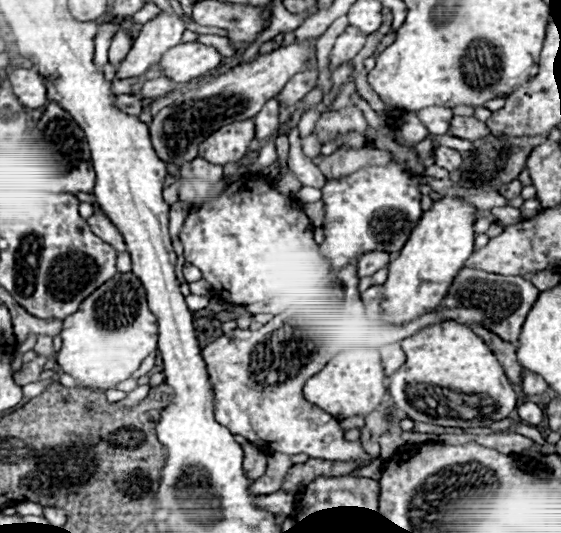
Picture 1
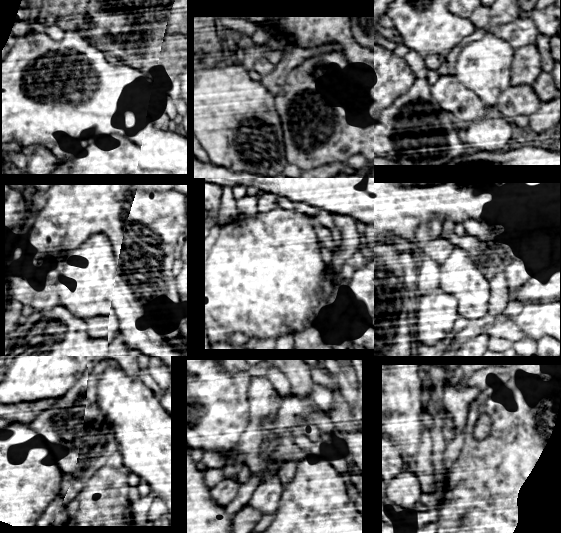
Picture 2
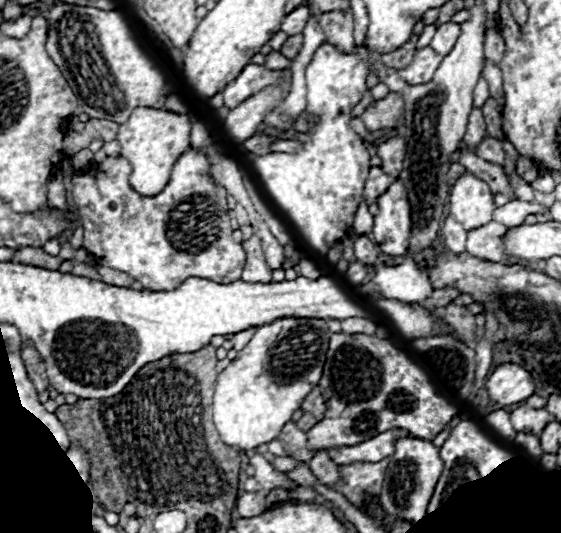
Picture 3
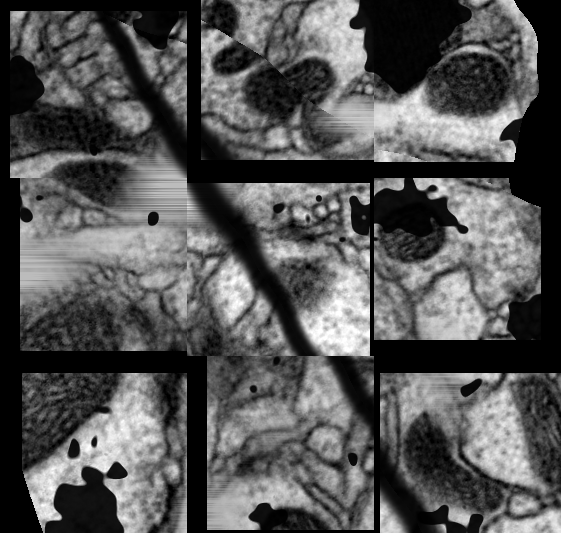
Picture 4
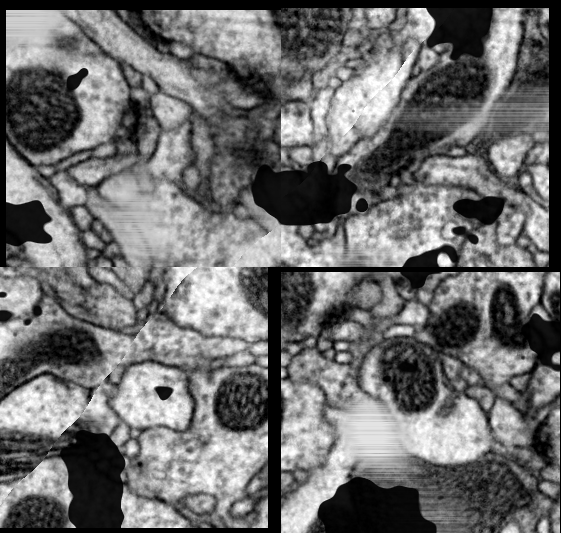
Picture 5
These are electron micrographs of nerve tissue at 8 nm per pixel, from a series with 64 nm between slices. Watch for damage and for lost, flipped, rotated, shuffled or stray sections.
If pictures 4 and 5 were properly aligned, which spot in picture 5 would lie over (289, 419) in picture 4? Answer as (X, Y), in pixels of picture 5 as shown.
(158, 167)

